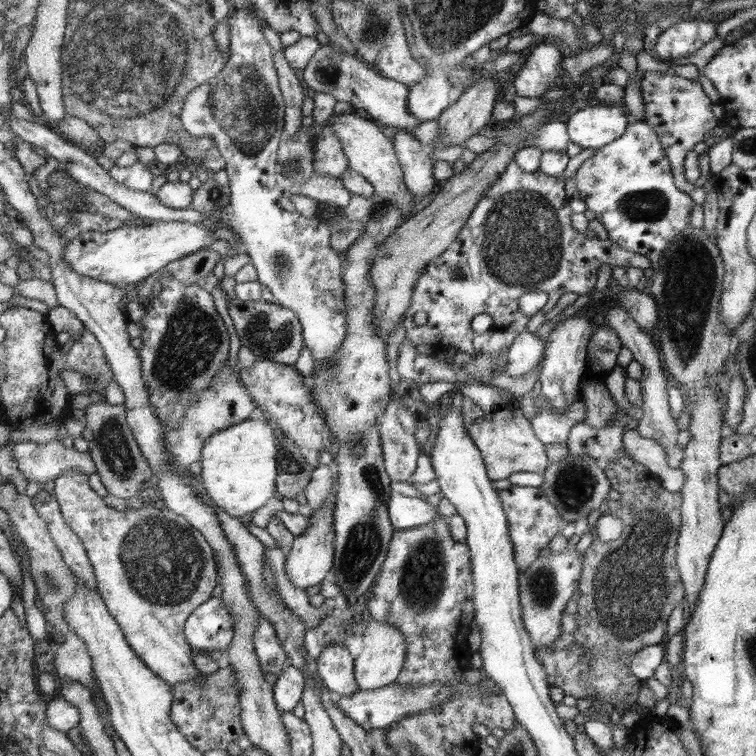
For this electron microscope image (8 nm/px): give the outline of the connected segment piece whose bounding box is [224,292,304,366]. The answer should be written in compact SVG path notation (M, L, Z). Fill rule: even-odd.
M226 292L224 294L227 298L229 315L235 324L240 340L247 343L258 357L294 366L300 350L304 347L301 324L296 314L275 302L232 299L227 296Z

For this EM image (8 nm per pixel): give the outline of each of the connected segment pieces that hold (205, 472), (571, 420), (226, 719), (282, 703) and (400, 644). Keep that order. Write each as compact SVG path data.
M247 418L240 424L225 428L209 436L202 450L202 477L207 495L228 514L247 520L254 511L262 508L276 494L280 473L278 454L279 430L263 420Z
M579 398L563 413L550 408L541 408L540 414L530 418L530 424L536 436L544 444L564 444L569 437L570 429L583 423L587 417L584 401Z
M228 665L214 674L204 675L204 684L184 682L172 686L174 702L171 704L171 721L187 737L198 752L227 750L230 742L246 733L241 720L240 694L236 688L236 674Z
M290 665L289 668L277 676L273 684L274 699L281 712L290 712L304 694L306 681L304 674Z
M363 613L366 630L363 636L363 649L355 657L355 680L360 691L376 691L395 683L406 664L407 641L397 629L386 623L378 623Z

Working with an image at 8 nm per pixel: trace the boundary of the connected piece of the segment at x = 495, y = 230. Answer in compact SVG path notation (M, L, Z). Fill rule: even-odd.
M514 161L501 174L497 182L493 182L488 192L484 193L484 204L479 205L471 213L467 224L459 232L458 238L438 259L428 263L422 276L416 281L411 306L401 320L404 323L406 336L414 346L426 344L435 346L442 344L444 348L454 347L473 357L479 354L506 354L516 337L527 328L530 315L520 306L520 299L530 291L546 294L546 302L541 308L546 314L554 308L558 299L566 292L578 295L588 294L596 284L598 268L602 264L615 266L634 266L645 270L651 266L651 260L637 252L622 248L612 239L601 240L597 236L586 238L585 234L576 232L570 226L572 210L568 208L568 196L564 192L564 178L550 176L540 170L524 172ZM453 270L463 273L462 277L454 277ZM417 312L428 314L424 325L416 325L413 316ZM476 314L490 314L493 324L485 335L478 336L472 329L472 318Z

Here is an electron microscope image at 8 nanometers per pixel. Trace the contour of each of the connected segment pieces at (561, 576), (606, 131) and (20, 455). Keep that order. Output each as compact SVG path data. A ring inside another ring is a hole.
M569 546L562 554L550 552L540 561L534 561L530 569L519 573L520 608L523 612L523 622L533 645L538 652L541 646L550 646L561 633L560 618L568 600L578 587L578 578L583 575L584 556L576 552L574 546Z
M587 106L578 110L565 123L569 141L582 148L602 148L614 143L626 132L628 116L620 106Z
M59 440L40 445L28 441L15 442L11 448L17 469L28 483L56 480L65 470L70 469L81 470L87 475L97 472L97 466L88 451L65 448Z

